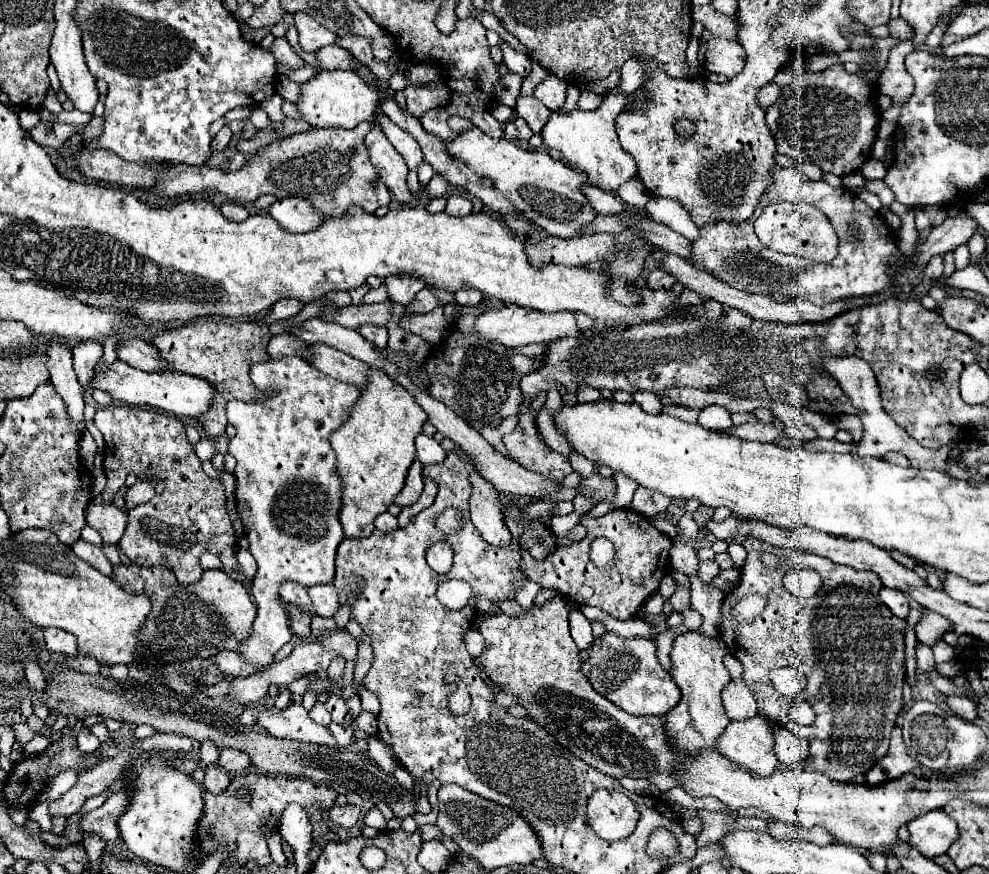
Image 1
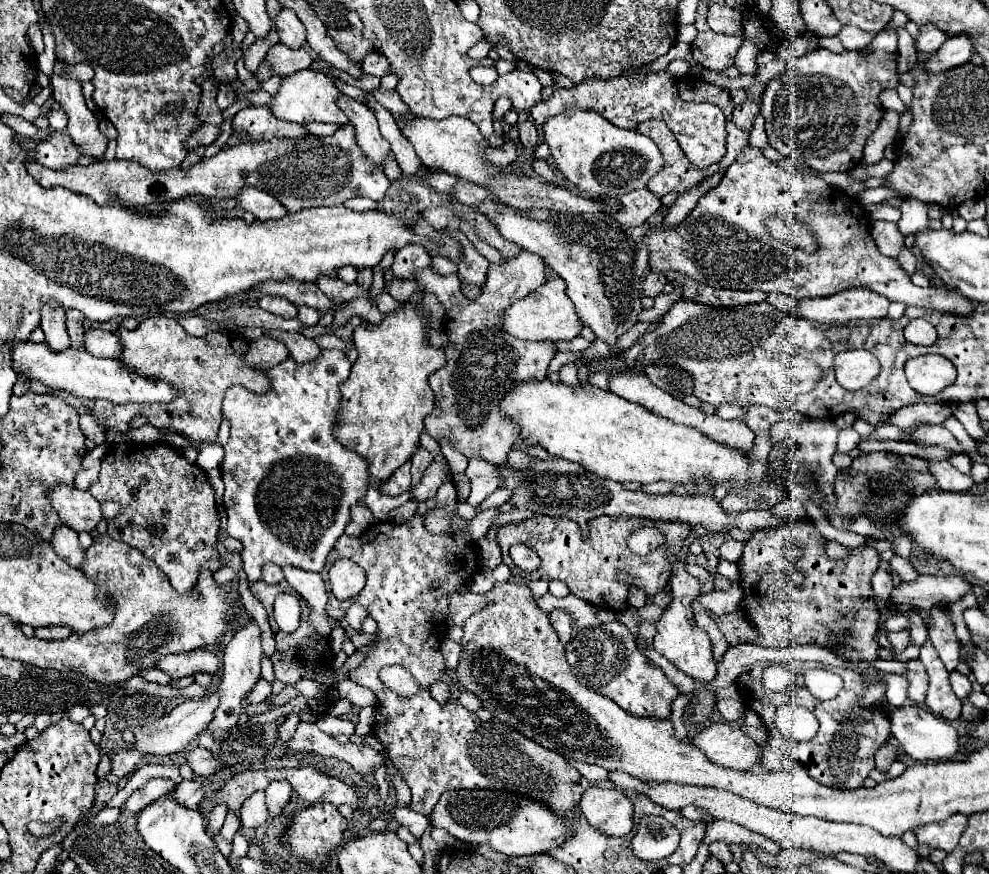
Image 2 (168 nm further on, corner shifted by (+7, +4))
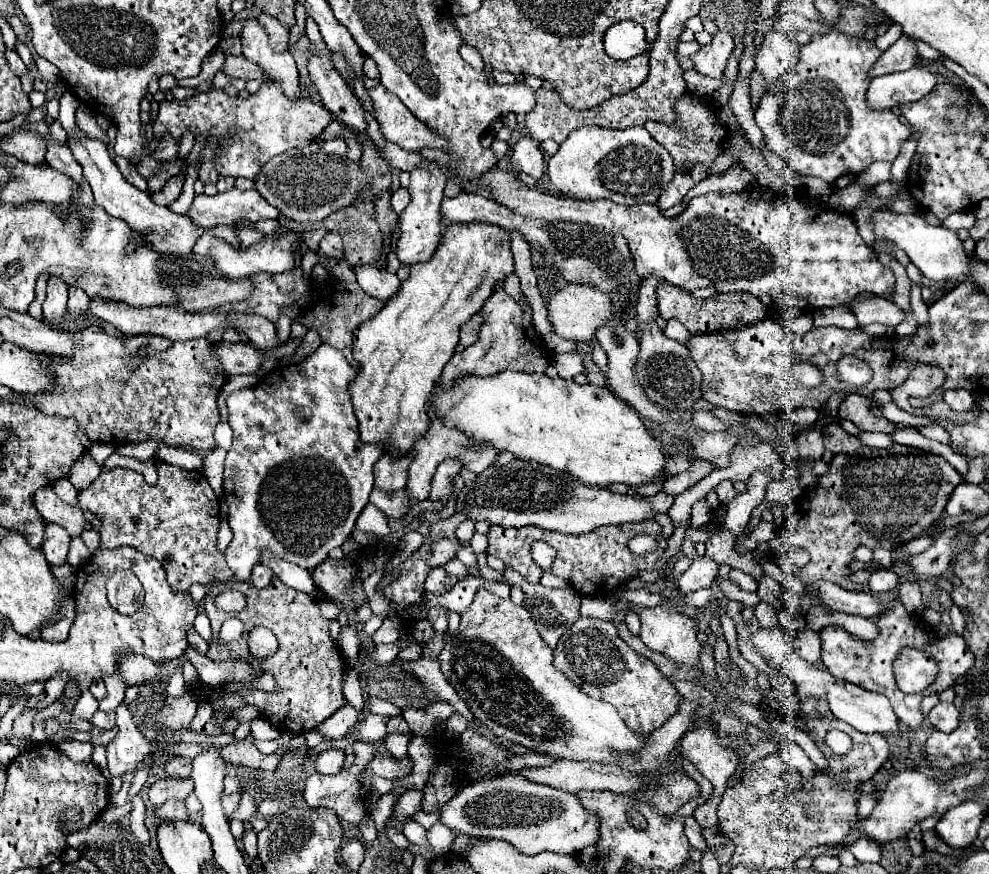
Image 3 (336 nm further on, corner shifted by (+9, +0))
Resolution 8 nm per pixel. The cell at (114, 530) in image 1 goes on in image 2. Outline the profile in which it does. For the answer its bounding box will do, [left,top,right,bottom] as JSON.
[47,484,103,532]

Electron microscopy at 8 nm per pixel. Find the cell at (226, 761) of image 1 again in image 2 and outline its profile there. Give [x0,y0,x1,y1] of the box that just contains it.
[187,748,215,776]

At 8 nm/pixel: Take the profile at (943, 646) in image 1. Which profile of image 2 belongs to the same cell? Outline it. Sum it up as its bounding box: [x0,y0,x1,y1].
[889,576,969,628]

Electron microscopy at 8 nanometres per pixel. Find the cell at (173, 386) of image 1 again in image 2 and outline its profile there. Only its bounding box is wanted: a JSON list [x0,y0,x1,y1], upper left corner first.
[11,342,175,404]

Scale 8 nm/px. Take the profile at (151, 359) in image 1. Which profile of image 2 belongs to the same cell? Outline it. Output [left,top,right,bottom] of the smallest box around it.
[83,330,119,358]

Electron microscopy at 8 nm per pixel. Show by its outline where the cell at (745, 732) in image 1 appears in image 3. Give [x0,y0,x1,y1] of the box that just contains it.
[681,728,739,802]

